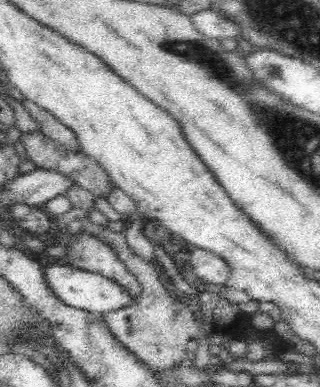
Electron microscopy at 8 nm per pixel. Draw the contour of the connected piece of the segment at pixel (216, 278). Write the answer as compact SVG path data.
M198 247L192 253L190 263L192 263L196 275L200 279L204 279L206 283L222 285L229 280L231 269L228 263L222 259L221 255L216 255L207 249L204 251L204 249Z

